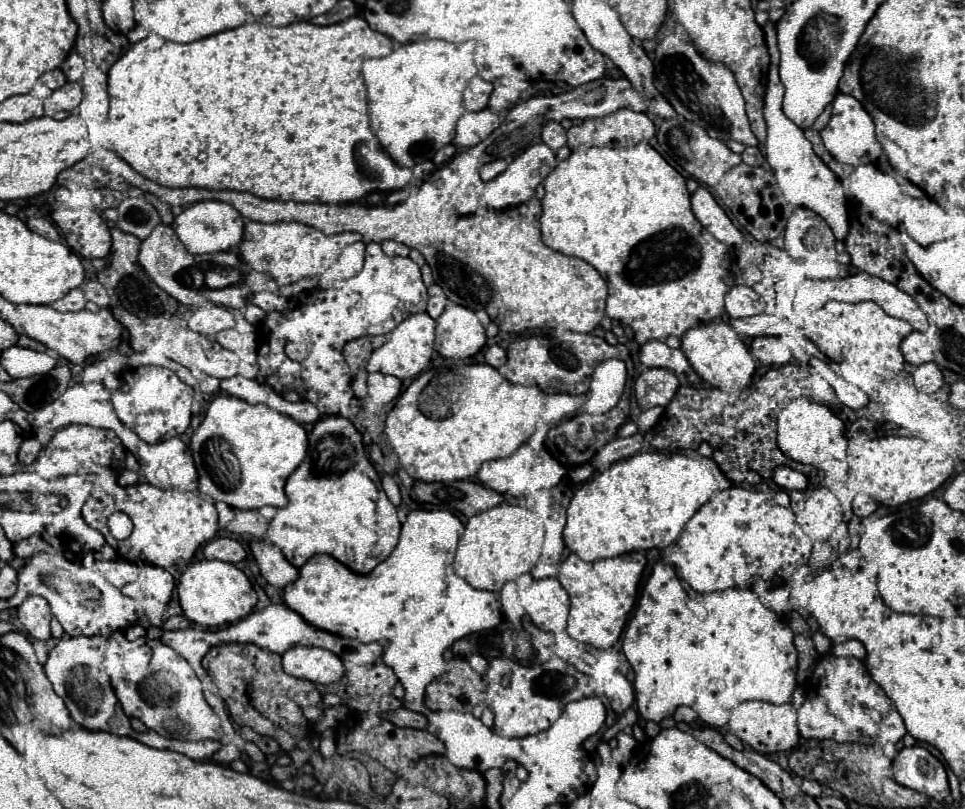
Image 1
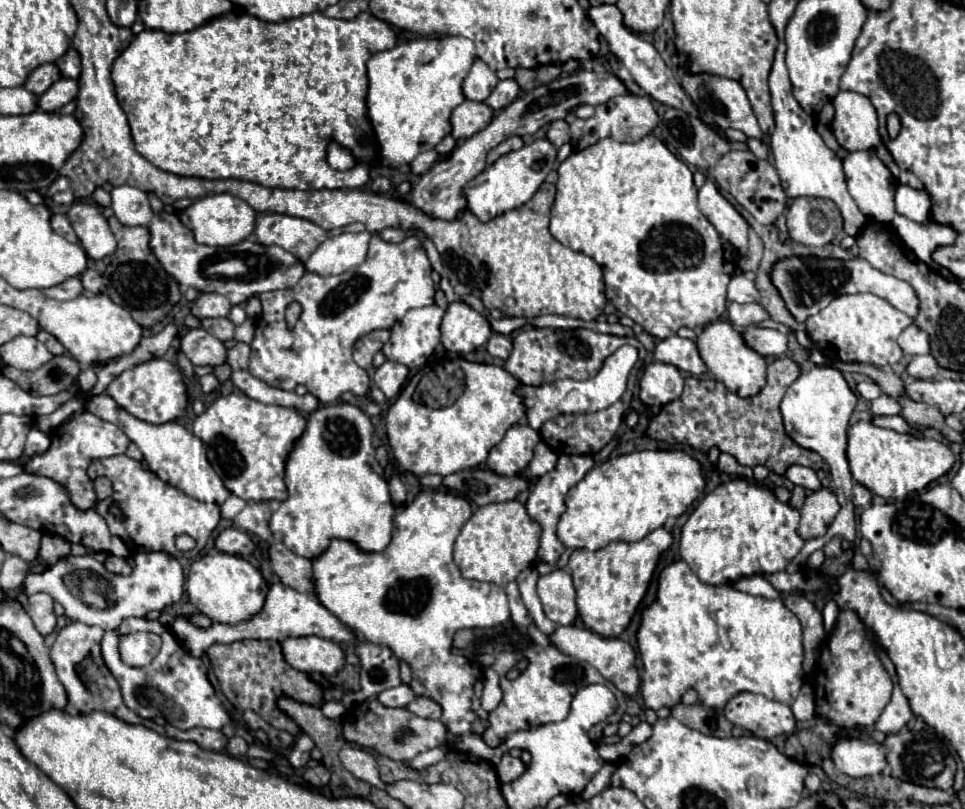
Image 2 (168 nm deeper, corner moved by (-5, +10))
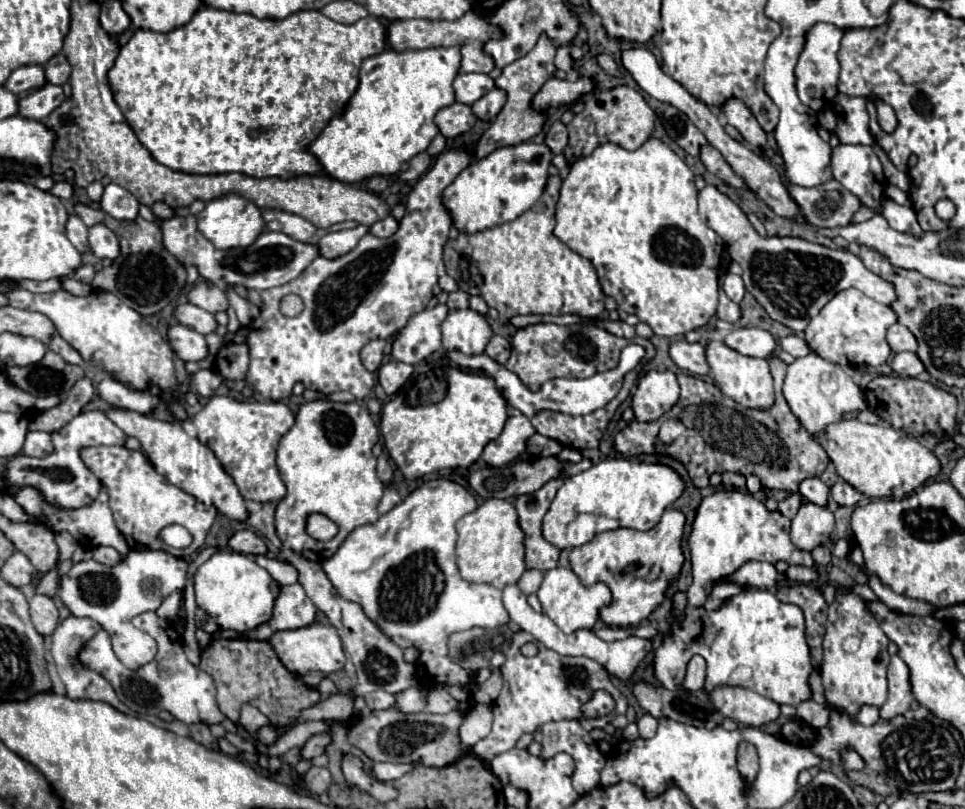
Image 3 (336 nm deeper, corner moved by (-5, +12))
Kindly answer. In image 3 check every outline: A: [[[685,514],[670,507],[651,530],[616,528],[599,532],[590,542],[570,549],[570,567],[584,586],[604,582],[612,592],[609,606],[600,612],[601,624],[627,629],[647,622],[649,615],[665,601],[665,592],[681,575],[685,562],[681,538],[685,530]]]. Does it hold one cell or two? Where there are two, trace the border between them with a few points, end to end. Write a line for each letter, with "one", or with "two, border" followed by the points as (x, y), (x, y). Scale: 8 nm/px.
A: one

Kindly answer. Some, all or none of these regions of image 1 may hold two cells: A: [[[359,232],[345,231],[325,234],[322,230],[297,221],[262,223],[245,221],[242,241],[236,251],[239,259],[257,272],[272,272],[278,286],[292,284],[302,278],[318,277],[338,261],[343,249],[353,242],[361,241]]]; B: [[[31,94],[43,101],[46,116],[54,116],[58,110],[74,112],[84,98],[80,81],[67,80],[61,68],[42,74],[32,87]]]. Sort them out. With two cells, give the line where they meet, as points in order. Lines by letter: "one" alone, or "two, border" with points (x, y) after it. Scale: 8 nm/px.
A: one
B: two, border (68, 81), (55, 90), (42, 100)

